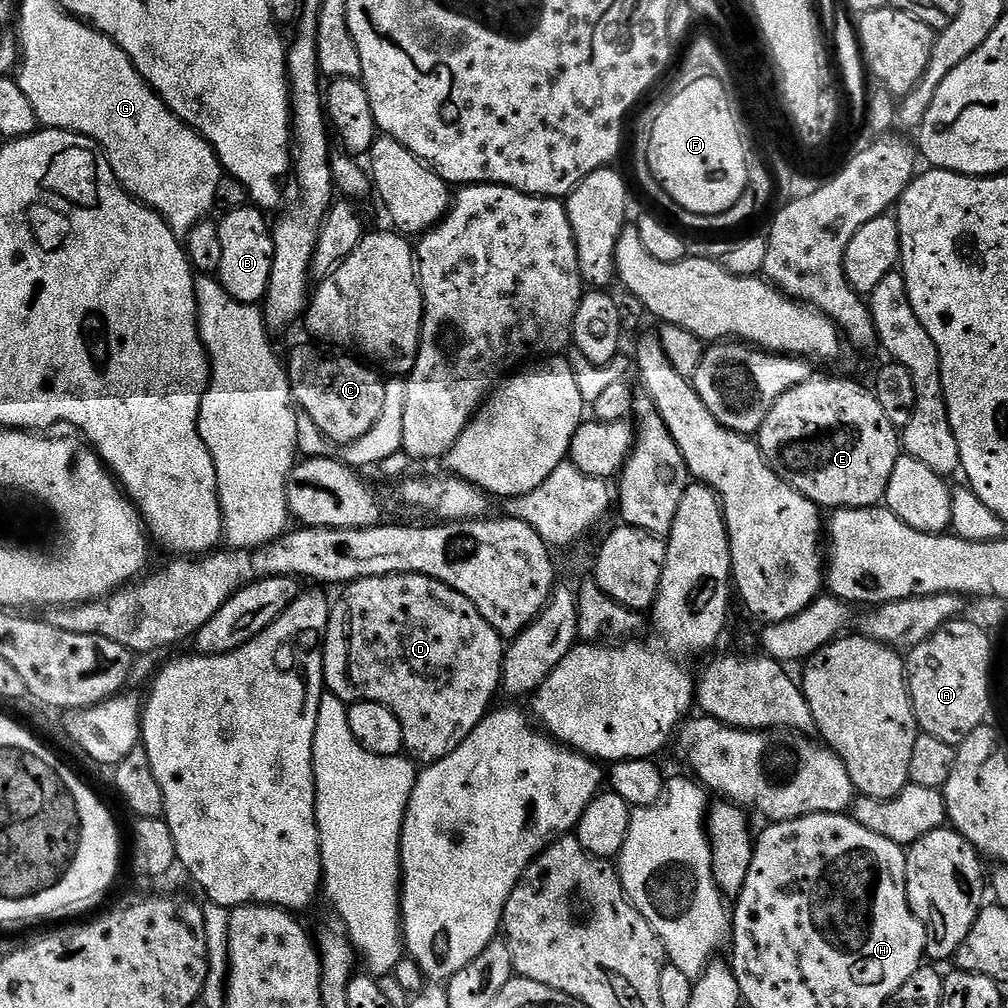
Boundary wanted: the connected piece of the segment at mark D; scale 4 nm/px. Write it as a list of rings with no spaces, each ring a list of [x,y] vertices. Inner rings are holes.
[[[390,574],[378,578],[362,578],[347,585],[343,592],[344,597],[337,604],[335,601],[328,613],[328,629],[324,635],[325,689],[349,706],[365,700],[366,702],[378,702],[389,708],[398,718],[398,722],[402,722],[404,747],[409,757],[415,758],[417,761],[424,760],[425,765],[430,765],[450,754],[454,754],[454,750],[458,750],[458,746],[475,730],[478,722],[482,722],[484,717],[488,715],[493,707],[492,699],[495,698],[496,692],[498,696],[501,691],[504,679],[505,641],[494,630],[494,626],[490,626],[490,622],[486,622],[486,618],[482,618],[482,614],[478,614],[474,602],[470,602],[470,598],[458,594],[458,590],[454,590],[429,576],[423,576],[422,574]]]

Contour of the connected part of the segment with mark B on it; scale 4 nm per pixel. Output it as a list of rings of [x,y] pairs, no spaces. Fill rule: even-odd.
[[[255,206],[236,208],[218,220],[222,238],[222,262],[218,279],[232,297],[243,304],[259,305],[270,286],[274,258],[273,229],[263,211]]]

